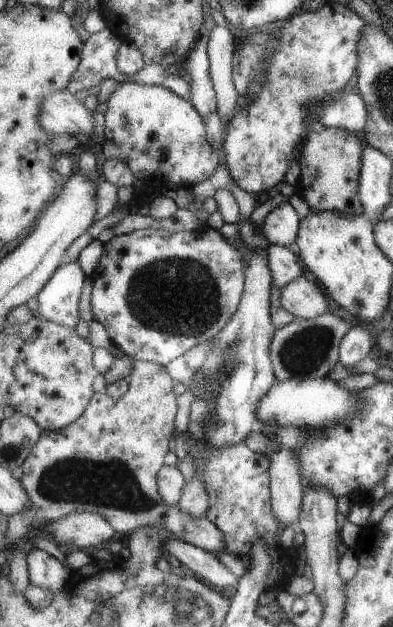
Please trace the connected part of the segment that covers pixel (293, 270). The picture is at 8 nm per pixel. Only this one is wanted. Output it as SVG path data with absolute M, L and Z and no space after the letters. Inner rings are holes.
M270 244L267 249L274 276L274 287L281 290L301 276L303 269L299 265L299 257L295 246Z

